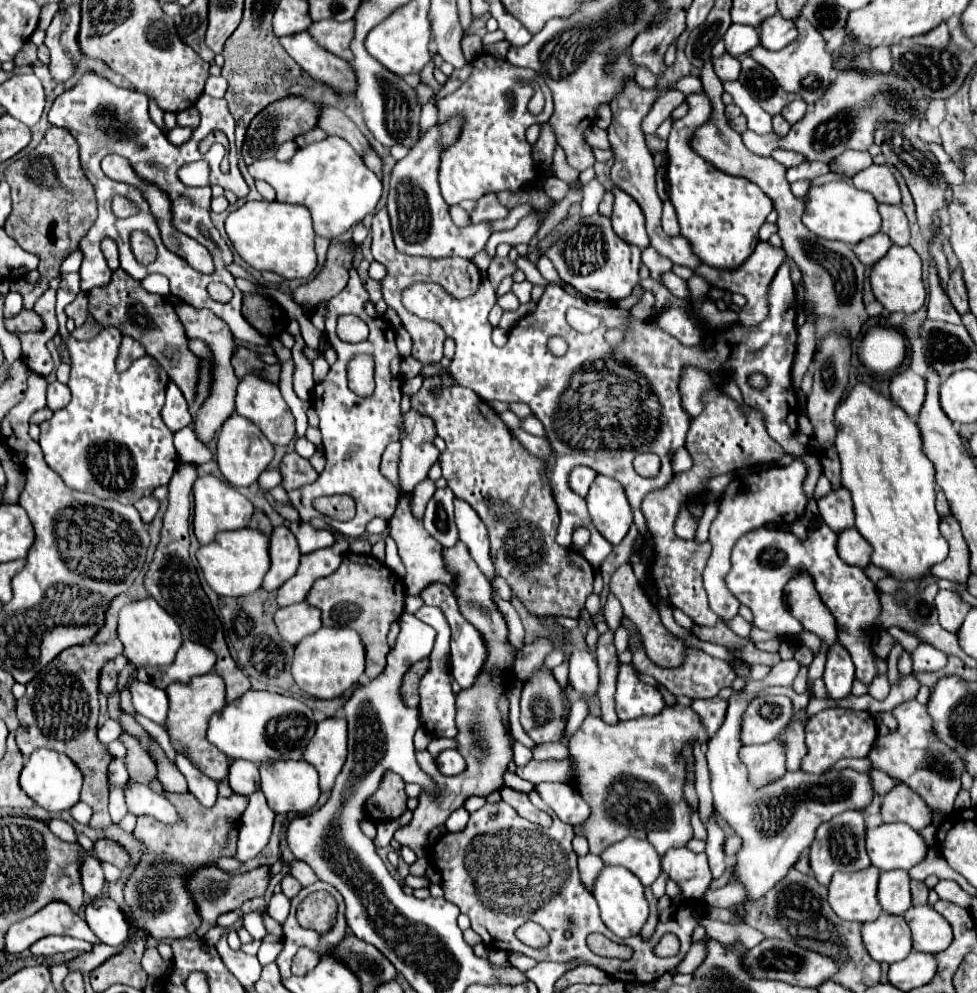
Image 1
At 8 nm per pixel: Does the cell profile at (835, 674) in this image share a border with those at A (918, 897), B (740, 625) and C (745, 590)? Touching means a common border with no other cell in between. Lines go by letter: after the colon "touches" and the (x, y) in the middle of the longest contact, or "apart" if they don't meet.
A: apart
B: apart
C: touches (850, 656)

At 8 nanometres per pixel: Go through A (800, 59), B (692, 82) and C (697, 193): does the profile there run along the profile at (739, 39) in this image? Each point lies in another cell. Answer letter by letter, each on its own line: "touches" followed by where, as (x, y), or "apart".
A: touches (751, 48)
B: apart
C: apart

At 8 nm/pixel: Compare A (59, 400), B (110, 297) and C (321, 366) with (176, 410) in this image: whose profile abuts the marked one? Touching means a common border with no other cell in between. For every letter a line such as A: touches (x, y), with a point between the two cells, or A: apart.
A: apart
B: touches (180, 390)
C: apart

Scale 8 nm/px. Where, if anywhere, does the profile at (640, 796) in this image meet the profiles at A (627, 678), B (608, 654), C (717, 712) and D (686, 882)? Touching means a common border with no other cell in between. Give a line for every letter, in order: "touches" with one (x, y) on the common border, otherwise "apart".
A: touches (642, 716)
B: touches (608, 723)
C: touches (700, 720)
D: touches (672, 848)

